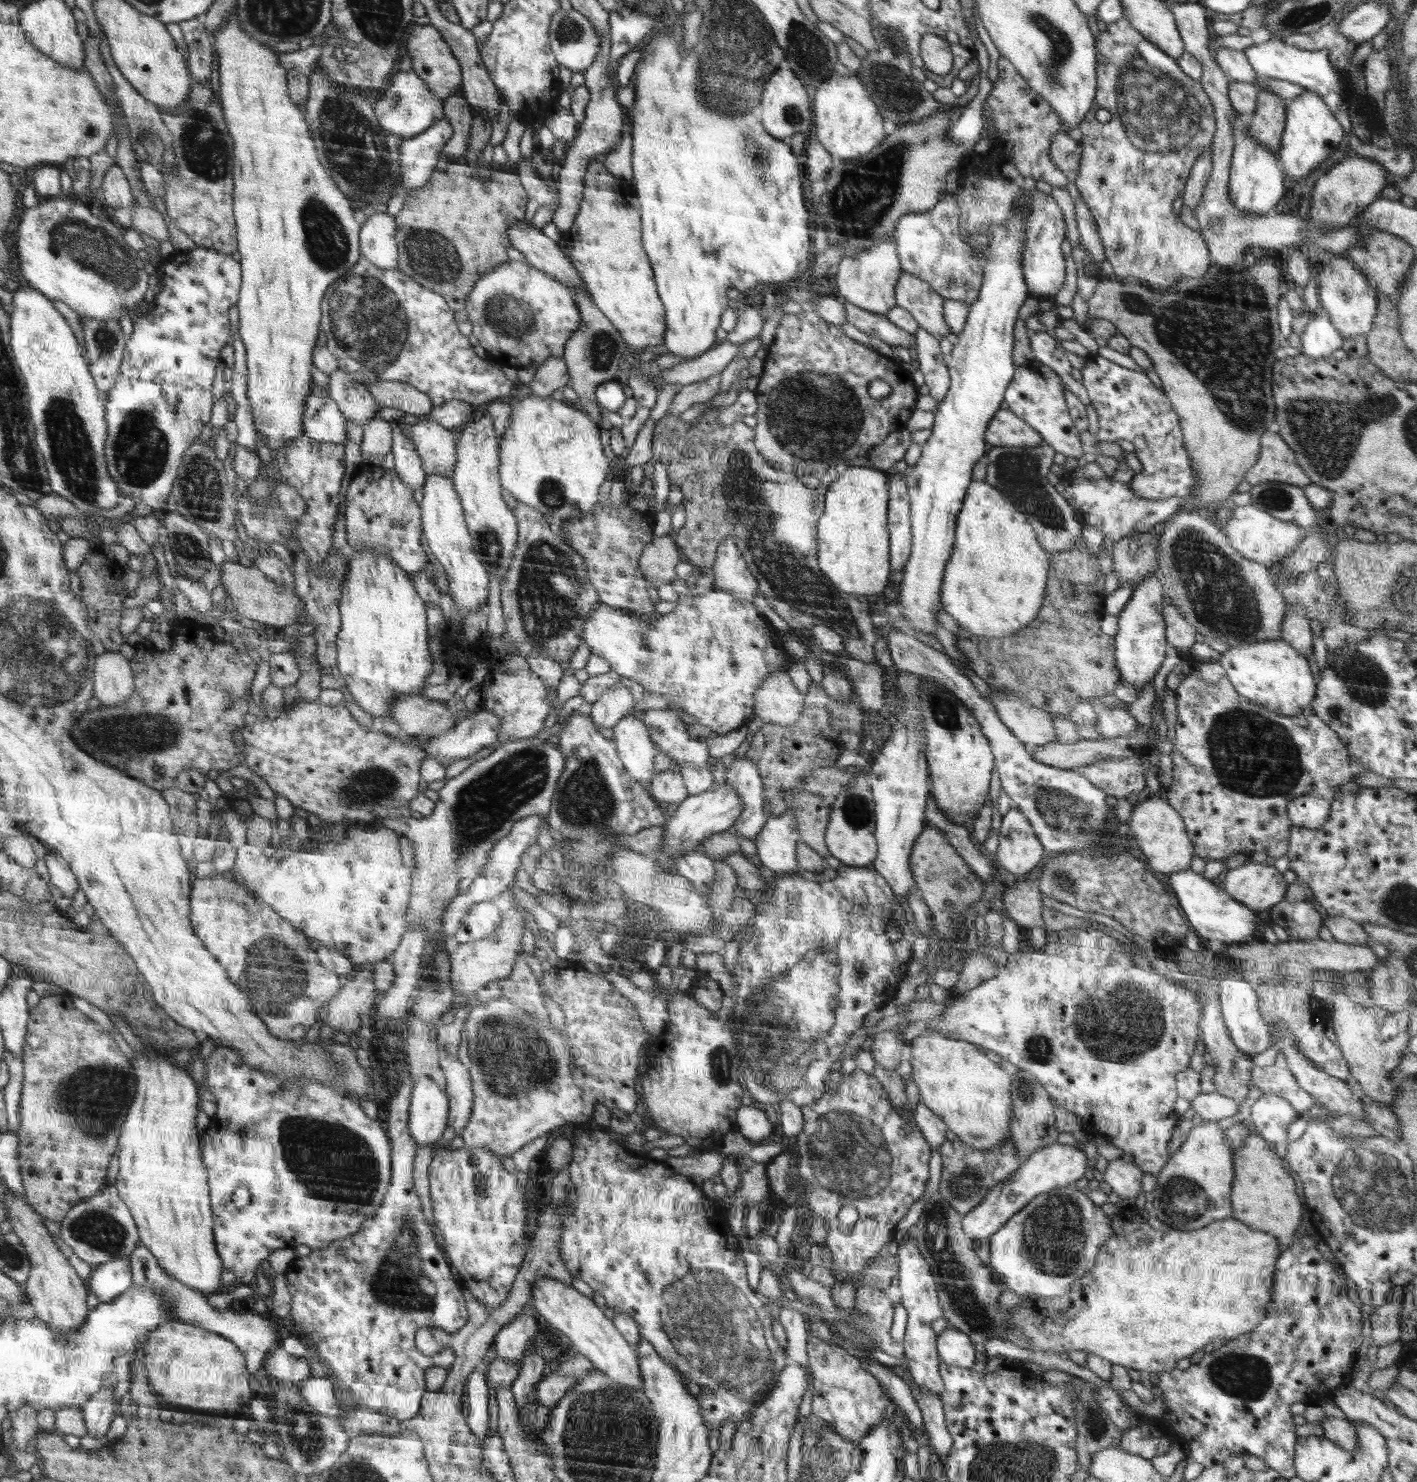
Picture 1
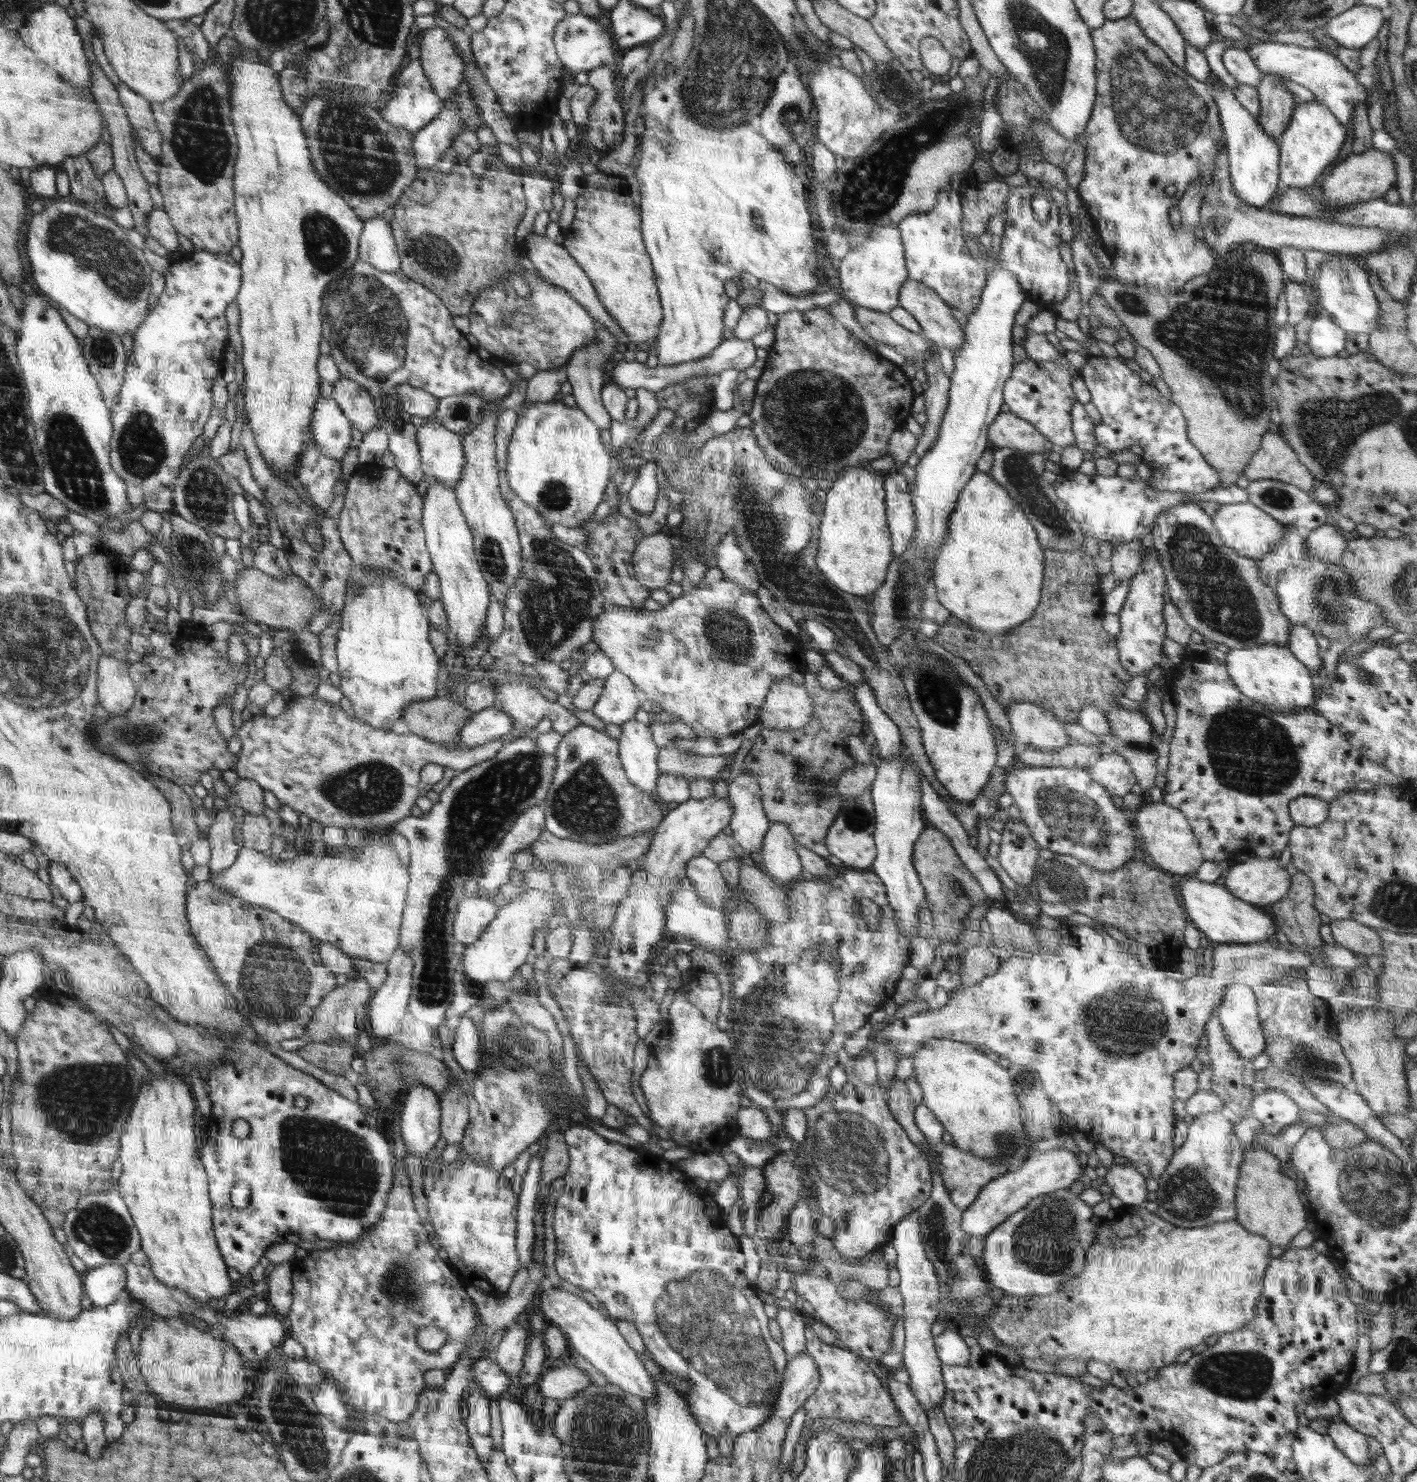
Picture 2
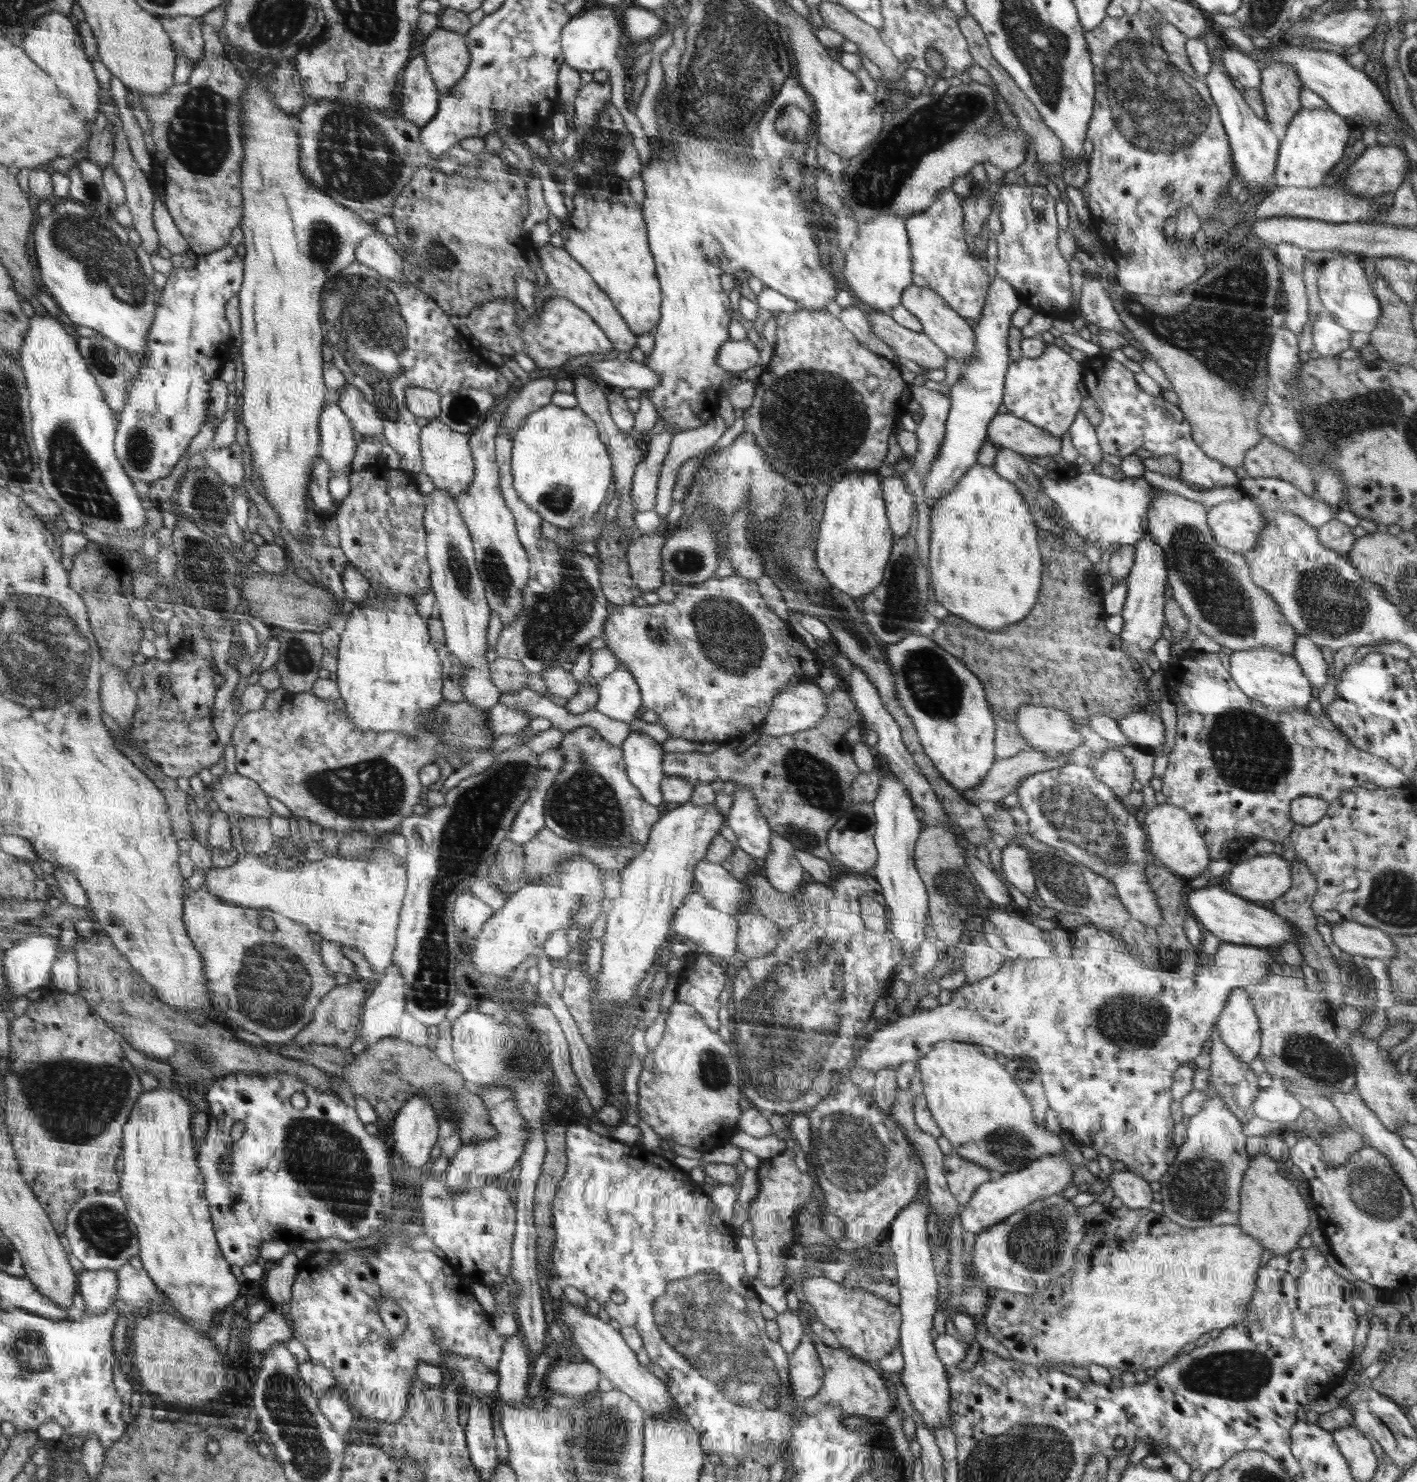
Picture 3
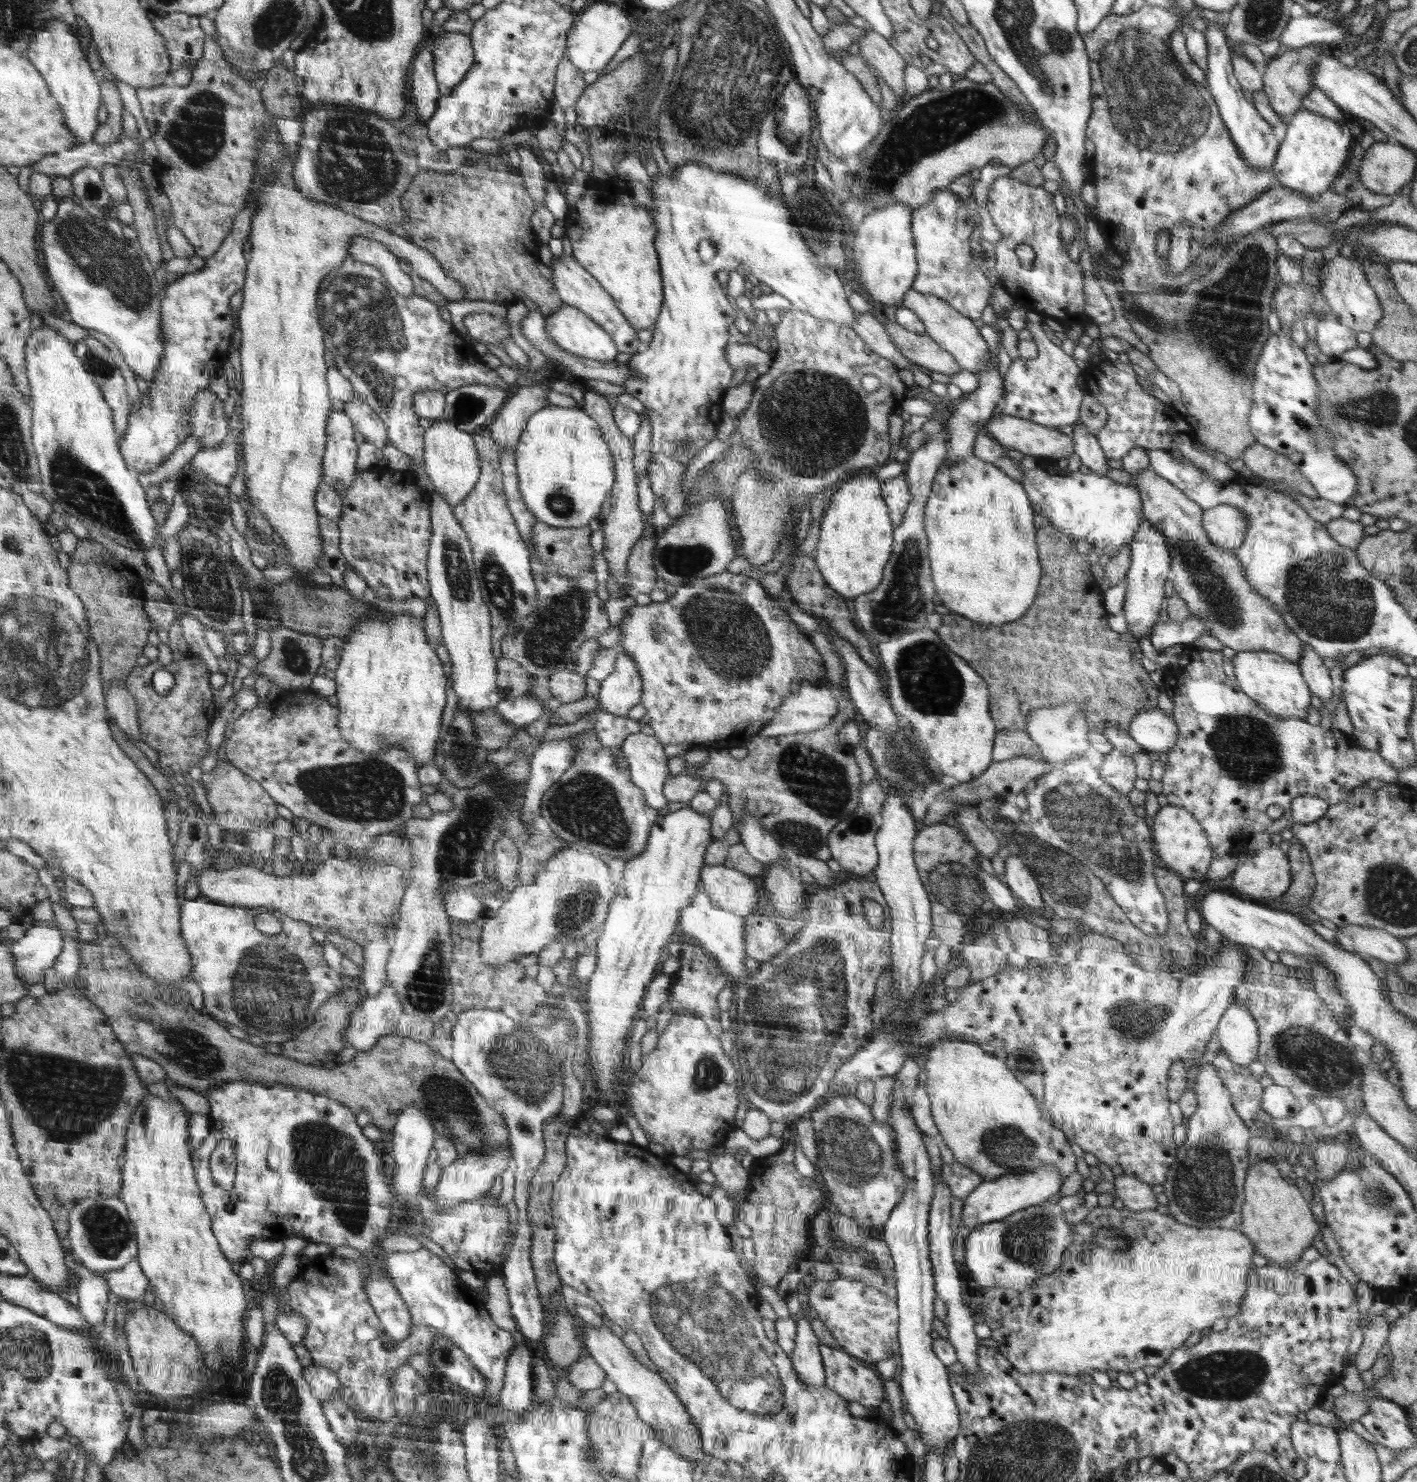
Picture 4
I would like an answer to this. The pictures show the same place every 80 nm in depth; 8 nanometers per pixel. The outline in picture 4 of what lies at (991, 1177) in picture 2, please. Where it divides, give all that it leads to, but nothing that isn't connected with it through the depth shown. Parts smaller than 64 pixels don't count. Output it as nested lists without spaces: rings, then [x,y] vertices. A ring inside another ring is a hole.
[[[958,1162],[944,1164],[942,1181],[946,1183],[953,1197],[964,1201],[983,1182],[980,1174],[976,1174],[974,1171],[974,1169]]]

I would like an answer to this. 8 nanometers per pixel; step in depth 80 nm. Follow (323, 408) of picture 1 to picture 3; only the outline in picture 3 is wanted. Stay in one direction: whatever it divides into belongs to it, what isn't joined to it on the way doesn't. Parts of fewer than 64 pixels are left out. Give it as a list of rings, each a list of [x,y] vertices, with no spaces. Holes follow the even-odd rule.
[[[330,403],[330,410],[322,414],[322,460],[330,465],[332,476],[340,475],[354,458],[353,426],[350,426],[345,412],[336,403]]]

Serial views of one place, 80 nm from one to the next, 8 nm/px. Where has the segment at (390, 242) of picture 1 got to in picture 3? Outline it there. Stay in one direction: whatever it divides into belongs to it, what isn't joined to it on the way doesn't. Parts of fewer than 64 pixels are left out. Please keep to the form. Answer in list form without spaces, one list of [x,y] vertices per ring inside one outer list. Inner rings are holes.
[[[374,227],[374,234],[369,234],[361,241],[357,248],[358,262],[379,270],[392,281],[404,280],[403,258],[396,253],[396,249],[390,245],[382,231]]]

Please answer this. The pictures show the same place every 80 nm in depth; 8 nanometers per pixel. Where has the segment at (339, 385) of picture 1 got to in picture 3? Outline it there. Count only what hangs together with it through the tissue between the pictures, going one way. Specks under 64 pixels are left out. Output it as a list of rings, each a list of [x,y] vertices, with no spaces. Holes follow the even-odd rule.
[[[348,383],[339,394],[337,406],[353,420],[353,428],[363,436],[380,437],[384,434],[384,422],[377,415],[373,403],[358,387]]]

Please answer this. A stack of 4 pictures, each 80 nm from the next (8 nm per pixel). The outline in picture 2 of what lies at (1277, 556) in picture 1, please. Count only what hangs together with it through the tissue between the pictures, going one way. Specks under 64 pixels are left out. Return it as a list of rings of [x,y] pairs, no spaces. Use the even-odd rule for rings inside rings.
[[[1250,501],[1215,506],[1212,520],[1219,536],[1222,537],[1224,546],[1228,545],[1228,548],[1233,549],[1242,557],[1254,560],[1262,559],[1272,549],[1276,549],[1276,545],[1282,541],[1285,534],[1285,528],[1281,522],[1273,519]]]

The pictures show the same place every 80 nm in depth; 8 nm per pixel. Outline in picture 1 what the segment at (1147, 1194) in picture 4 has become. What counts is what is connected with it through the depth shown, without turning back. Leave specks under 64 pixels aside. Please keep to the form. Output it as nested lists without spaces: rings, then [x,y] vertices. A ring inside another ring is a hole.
[[[1121,1158],[1111,1160],[1103,1174],[1103,1182],[1111,1186],[1122,1199],[1135,1202],[1140,1192],[1143,1173],[1134,1162]]]

